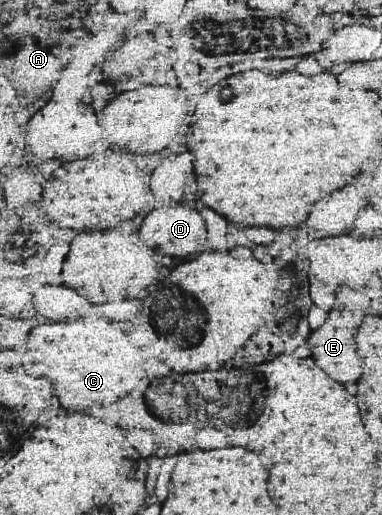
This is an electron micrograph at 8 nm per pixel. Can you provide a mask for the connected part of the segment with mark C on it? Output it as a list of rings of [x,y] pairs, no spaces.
[[[76,320],[76,322],[52,322],[46,326],[36,326],[28,340],[28,350],[24,352],[24,368],[32,376],[46,376],[54,382],[56,394],[62,404],[72,410],[88,410],[108,402],[118,402],[120,398],[136,392],[144,378],[144,356],[134,348],[128,336],[112,322],[100,320]]]

